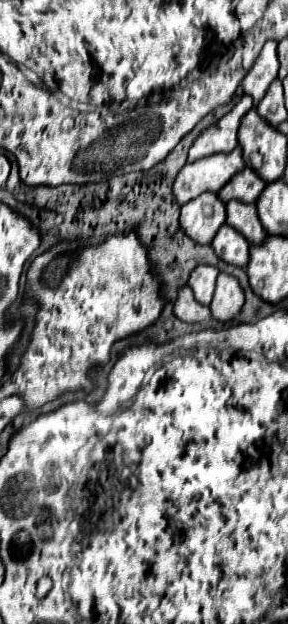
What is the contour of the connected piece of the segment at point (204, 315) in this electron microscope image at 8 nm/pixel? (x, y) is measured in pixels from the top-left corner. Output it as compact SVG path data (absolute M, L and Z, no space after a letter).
M181 286L179 288L179 294L177 294L177 300L173 304L173 312L177 318L181 318L183 322L203 322L211 316L209 308L199 304L195 298L193 298L193 290L189 286Z

